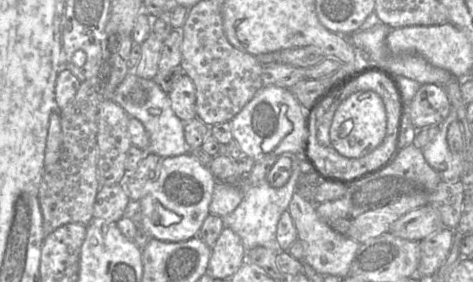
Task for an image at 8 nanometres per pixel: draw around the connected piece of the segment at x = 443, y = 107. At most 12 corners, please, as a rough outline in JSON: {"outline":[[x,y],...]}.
{"outline":[[421,84],[404,109],[417,130],[450,114],[444,88]]}

